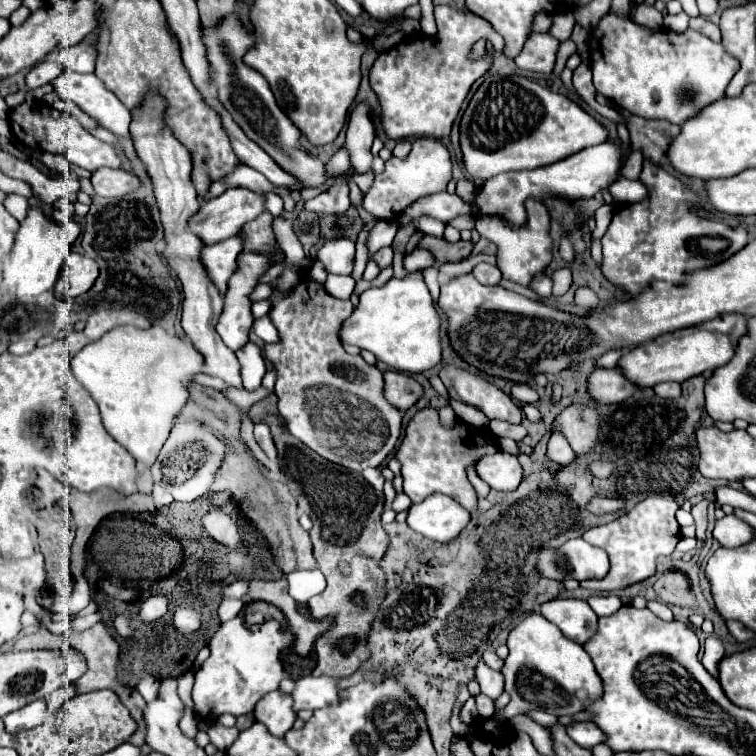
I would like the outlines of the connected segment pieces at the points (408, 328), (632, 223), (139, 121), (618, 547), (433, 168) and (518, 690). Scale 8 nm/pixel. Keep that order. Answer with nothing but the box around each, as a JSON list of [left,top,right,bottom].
[[340,273,440,373],[602,159,748,295],[132,95,242,389],[580,493,680,591],[364,139,452,221],[500,613,602,721]]

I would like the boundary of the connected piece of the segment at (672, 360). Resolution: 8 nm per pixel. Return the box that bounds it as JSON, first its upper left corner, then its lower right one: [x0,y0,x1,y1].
[618,313,746,389]

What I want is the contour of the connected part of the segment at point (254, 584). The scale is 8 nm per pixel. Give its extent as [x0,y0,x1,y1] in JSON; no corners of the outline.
[248,577,296,615]

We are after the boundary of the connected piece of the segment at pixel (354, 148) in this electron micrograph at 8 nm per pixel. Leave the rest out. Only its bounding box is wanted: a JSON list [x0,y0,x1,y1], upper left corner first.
[344,105,374,173]

